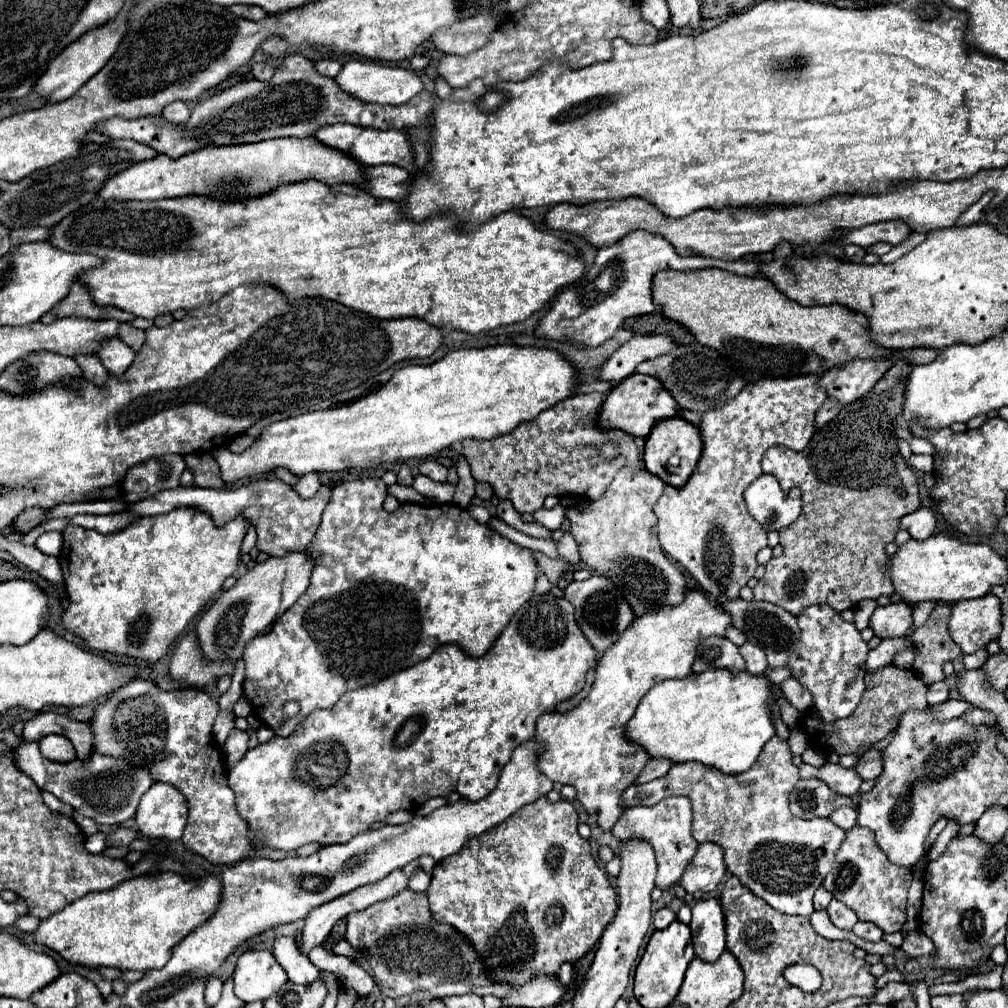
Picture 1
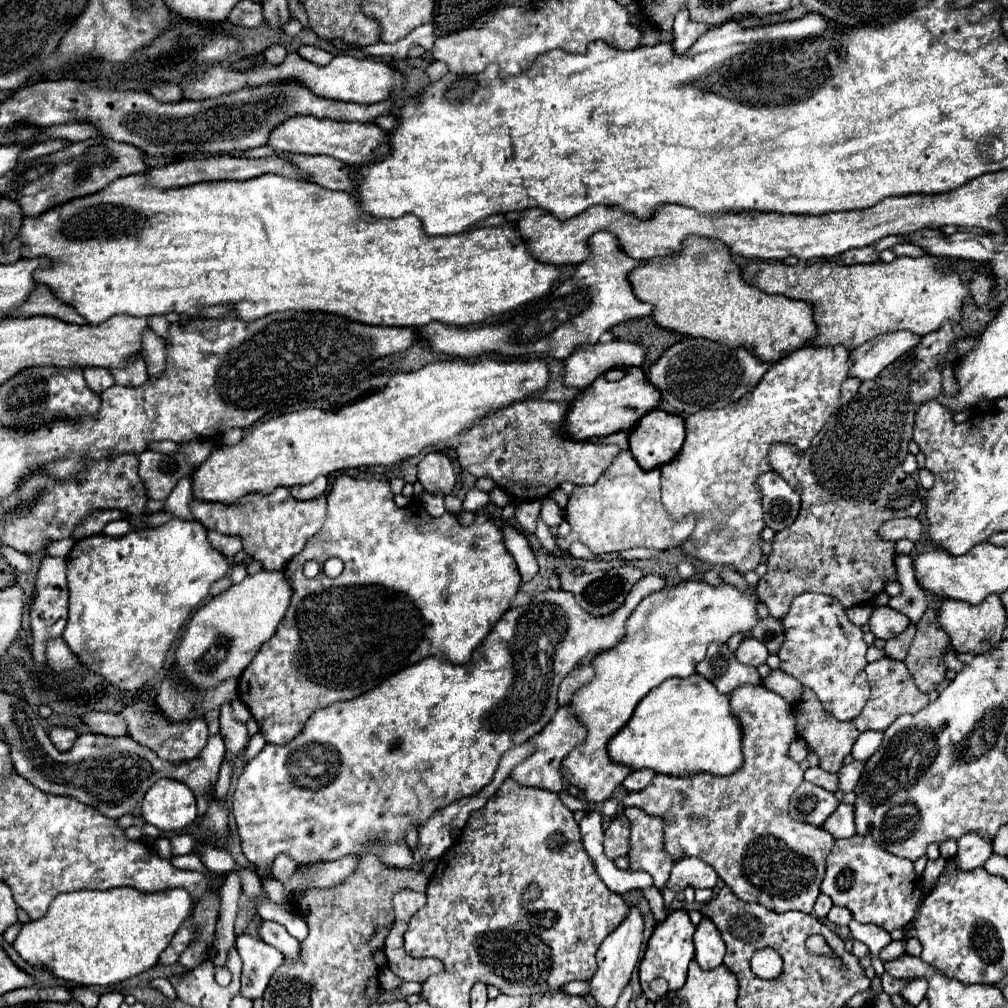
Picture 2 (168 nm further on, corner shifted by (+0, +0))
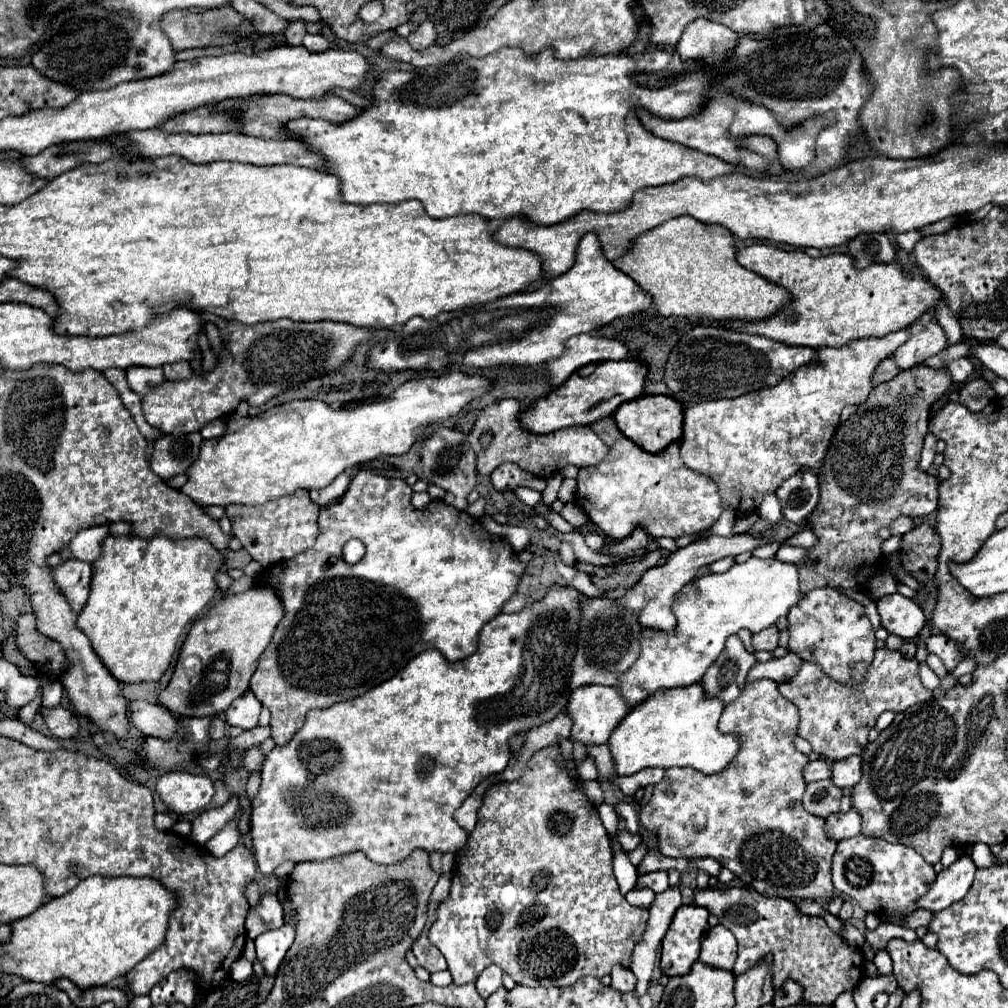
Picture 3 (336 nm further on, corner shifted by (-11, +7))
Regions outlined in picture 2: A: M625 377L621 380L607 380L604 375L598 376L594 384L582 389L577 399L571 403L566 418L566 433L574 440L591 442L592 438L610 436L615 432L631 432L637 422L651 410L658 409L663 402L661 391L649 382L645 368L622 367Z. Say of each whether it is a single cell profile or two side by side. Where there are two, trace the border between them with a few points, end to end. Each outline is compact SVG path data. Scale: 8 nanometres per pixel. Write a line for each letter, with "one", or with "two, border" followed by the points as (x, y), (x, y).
A: one

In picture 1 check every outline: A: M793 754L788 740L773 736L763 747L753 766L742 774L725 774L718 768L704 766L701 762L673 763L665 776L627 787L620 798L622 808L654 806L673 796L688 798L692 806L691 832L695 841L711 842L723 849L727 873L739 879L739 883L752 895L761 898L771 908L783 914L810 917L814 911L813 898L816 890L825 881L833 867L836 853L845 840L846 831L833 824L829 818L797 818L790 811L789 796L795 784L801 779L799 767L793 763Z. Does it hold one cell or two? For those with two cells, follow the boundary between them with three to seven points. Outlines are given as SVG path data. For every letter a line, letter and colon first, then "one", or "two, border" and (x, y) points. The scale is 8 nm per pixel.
A: one

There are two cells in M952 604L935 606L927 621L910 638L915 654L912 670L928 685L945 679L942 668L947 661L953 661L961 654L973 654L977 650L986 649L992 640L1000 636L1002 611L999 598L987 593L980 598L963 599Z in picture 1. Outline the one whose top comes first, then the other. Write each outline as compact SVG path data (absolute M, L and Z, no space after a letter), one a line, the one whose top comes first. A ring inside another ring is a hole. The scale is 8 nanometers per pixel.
M987 593L980 598L963 599L952 604L949 635L963 655L986 649L992 640L999 639L1002 629L999 598Z
M949 605L935 606L927 621L910 638L915 654L912 670L925 684L943 681L946 677L942 670L945 663L962 654L961 648L949 635L950 616Z

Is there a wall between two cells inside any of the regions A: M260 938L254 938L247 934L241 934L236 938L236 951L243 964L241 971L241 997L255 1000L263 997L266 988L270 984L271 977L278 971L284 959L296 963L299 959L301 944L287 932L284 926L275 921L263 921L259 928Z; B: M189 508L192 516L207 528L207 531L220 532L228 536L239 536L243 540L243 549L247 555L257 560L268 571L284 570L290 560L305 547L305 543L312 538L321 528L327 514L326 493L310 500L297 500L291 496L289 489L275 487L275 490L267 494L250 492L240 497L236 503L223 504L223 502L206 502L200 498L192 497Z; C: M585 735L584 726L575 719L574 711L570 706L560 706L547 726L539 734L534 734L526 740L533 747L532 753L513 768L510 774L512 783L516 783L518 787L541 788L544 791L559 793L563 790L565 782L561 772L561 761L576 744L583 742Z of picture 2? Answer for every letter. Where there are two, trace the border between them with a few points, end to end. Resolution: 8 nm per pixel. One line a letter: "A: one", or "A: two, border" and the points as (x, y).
A: two, border (259, 938), (275, 947), (284, 958)
B: one
C: one

